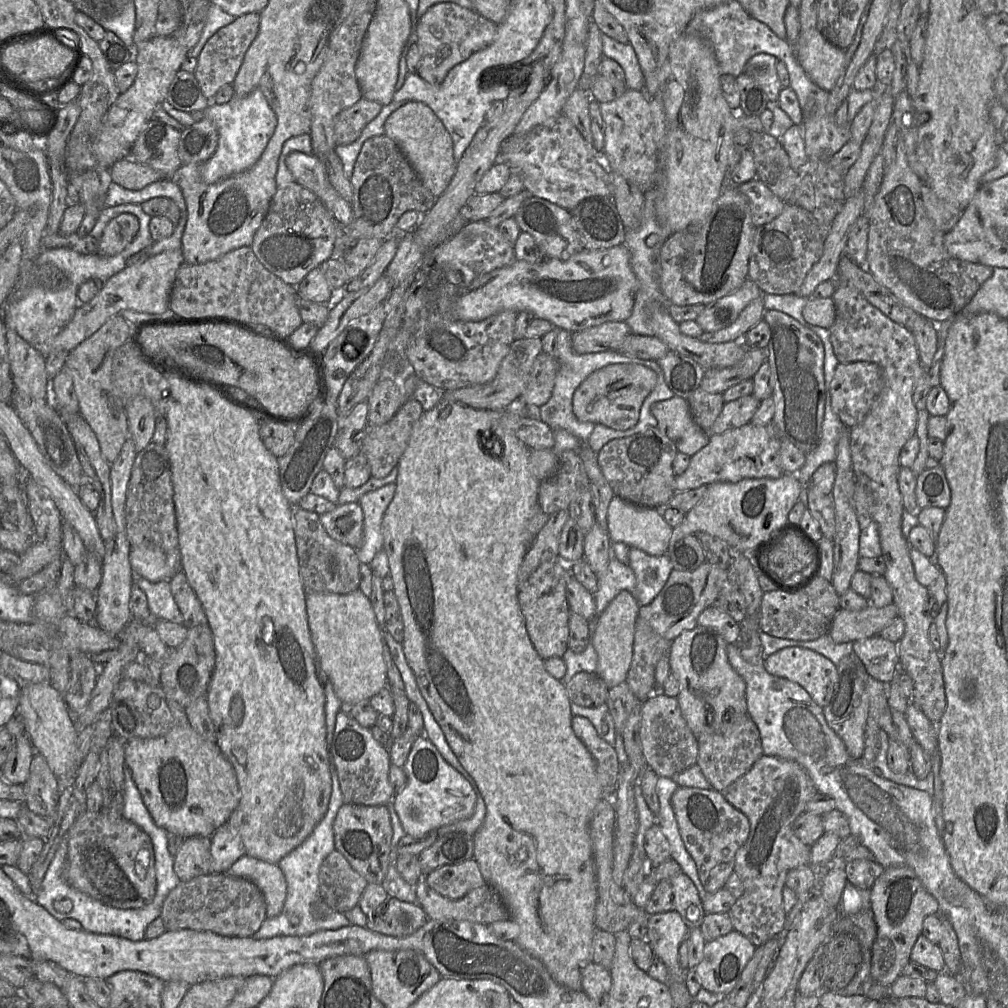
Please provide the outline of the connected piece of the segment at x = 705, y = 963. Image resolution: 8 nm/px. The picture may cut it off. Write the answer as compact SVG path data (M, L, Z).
M735 930L706 942L703 958L694 968L701 987L719 996L732 991L755 949Z

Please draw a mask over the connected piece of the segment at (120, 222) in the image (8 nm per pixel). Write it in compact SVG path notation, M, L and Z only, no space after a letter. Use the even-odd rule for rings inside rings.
M123 213L109 221L99 241L97 254L114 256L122 252L134 239L139 230L138 218L130 213Z

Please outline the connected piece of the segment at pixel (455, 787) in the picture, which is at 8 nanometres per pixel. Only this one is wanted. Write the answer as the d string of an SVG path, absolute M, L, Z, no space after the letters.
M424 735L415 740L402 768L406 774L406 783L395 794L391 808L397 814L406 835L422 836L434 829L467 819L473 814L476 795L472 785L443 758L436 746Z

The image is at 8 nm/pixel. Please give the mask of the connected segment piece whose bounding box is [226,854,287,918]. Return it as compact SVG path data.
M245 854L226 873L248 879L259 888L266 904L266 918L273 918L282 911L287 886L284 874L277 864Z

